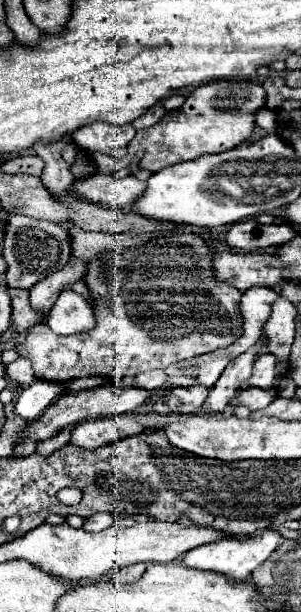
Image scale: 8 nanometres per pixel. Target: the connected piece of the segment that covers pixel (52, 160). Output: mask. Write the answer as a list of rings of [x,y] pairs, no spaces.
[[[63,137],[51,145],[43,145],[43,143],[37,143],[33,147],[33,151],[45,161],[45,169],[43,169],[43,175],[41,175],[41,181],[45,183],[47,189],[51,189],[55,195],[61,195],[61,193],[67,193],[71,183],[75,181],[75,177],[71,175],[69,171],[69,165],[65,163],[65,159],[61,157],[61,151],[63,147],[67,145],[67,139],[69,137]]]

